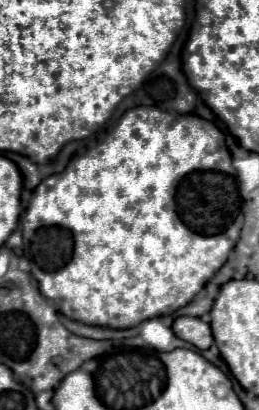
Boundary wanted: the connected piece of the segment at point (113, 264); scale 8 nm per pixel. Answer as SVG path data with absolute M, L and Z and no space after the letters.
M133 107L121 117L117 127L107 135L103 143L99 143L91 151L87 150L81 157L73 157L63 173L51 175L45 181L41 181L41 185L33 191L33 199L25 211L21 229L23 229L25 247L27 247L27 257L37 267L37 269L31 269L31 275L37 279L39 291L47 299L51 299L65 317L87 323L87 325L129 329L129 327L139 325L145 319L167 315L185 307L227 261L229 251L235 247L239 239L241 223L243 223L243 215L241 215L237 171L231 165L231 153L225 147L223 133L211 121L205 121L197 115L189 115L189 113L173 115L158 107Z

